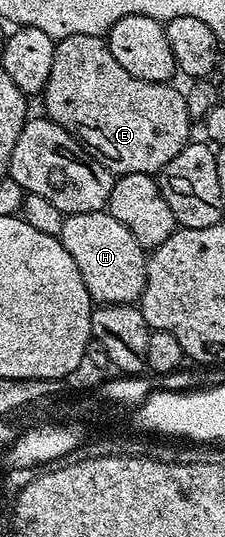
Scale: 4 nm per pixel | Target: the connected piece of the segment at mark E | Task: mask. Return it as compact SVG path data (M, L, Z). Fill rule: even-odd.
M74 35L73 37L65 37L58 40L53 53L53 69L49 69L49 81L43 87L41 102L45 110L46 118L51 119L57 125L61 125L61 129L65 129L71 134L75 140L86 149L87 154L95 158L98 163L105 165L105 169L110 171L112 176L132 175L133 173L141 173L142 175L158 176L165 165L169 165L169 161L173 161L173 157L177 157L177 153L181 153L181 149L185 149L188 143L192 142L191 126L193 120L189 109L187 108L187 96L182 90L178 91L175 85L171 83L154 83L153 81L141 81L141 77L133 77L117 62L117 57L113 57L113 53L109 53L109 45L106 38L102 35Z

